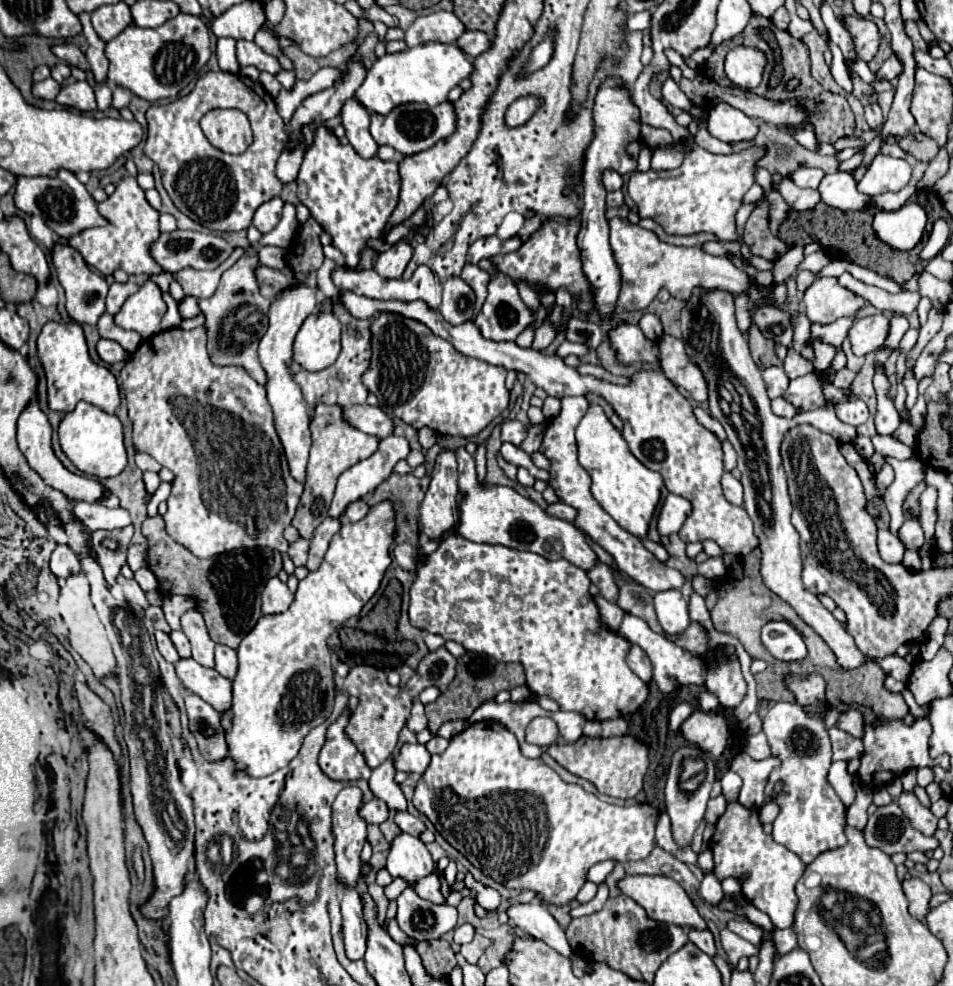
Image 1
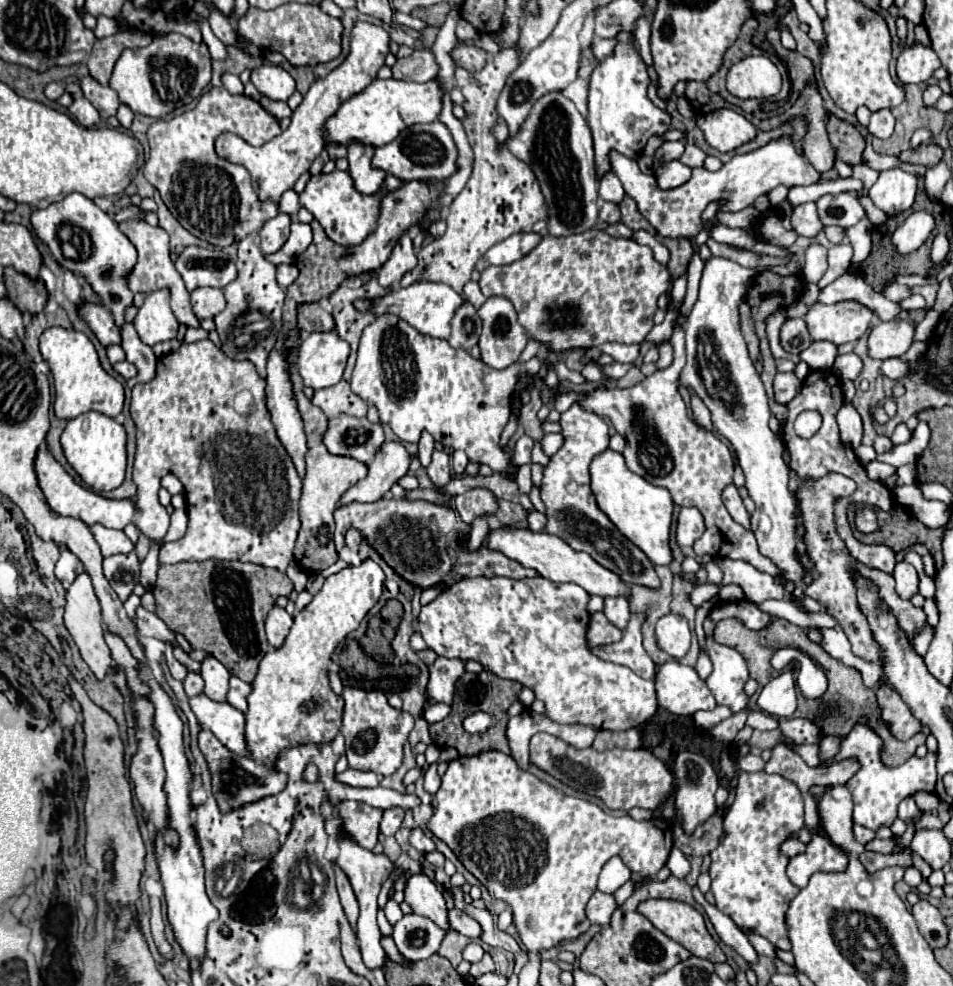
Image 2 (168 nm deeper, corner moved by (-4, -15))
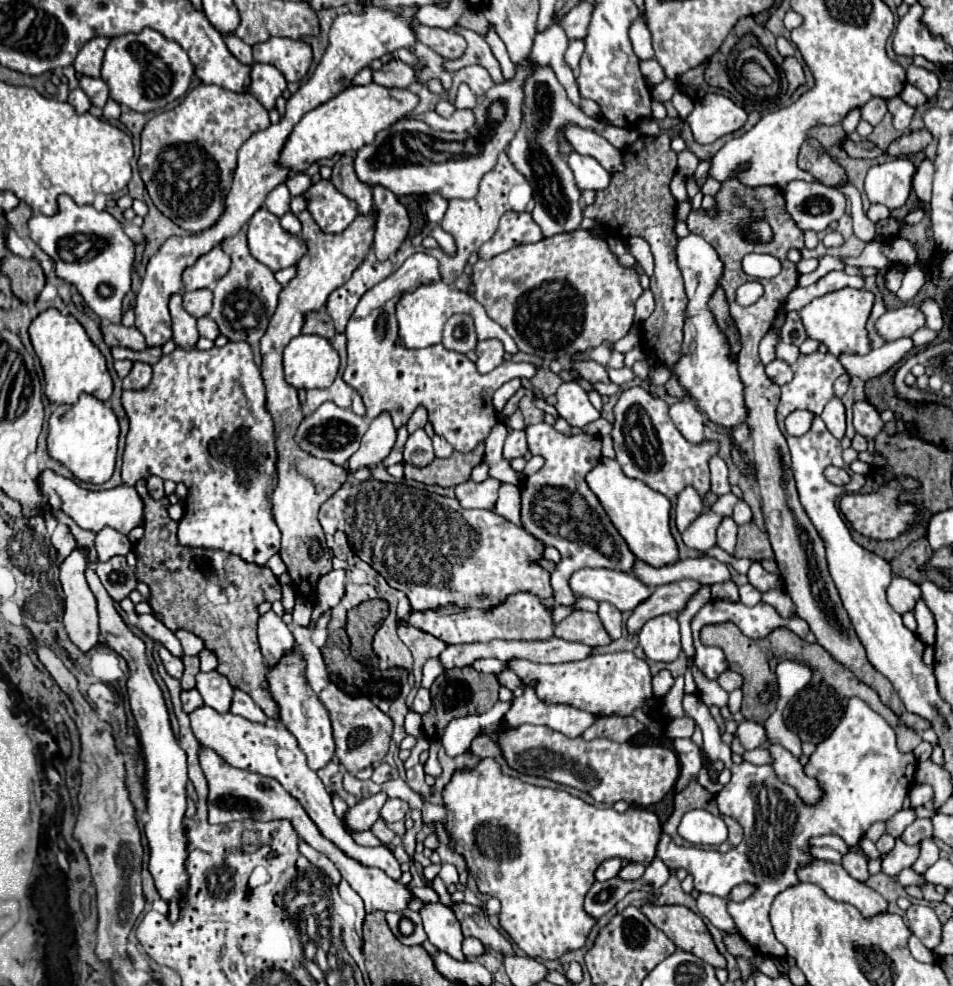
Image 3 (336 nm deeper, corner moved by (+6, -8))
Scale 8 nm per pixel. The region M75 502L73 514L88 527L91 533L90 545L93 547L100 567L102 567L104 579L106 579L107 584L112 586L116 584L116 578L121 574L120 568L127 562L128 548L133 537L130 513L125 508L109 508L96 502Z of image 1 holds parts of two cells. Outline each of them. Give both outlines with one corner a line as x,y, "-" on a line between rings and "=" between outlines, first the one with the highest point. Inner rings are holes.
75,501
73,514
89,529
124,528
131,525
131,516
125,508
109,508
98,503
=
133,525
116,529
99,529
90,533
90,545
102,567
104,579
112,586
116,584
116,578
121,574
120,568
127,562

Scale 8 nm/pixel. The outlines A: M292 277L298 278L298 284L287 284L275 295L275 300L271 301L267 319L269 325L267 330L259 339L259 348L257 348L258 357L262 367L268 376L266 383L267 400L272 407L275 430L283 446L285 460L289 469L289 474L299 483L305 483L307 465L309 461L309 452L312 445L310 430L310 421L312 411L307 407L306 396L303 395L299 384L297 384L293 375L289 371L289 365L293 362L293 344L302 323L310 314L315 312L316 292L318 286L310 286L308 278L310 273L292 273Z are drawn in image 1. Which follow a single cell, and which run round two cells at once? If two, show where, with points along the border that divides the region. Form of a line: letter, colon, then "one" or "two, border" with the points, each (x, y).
A: one

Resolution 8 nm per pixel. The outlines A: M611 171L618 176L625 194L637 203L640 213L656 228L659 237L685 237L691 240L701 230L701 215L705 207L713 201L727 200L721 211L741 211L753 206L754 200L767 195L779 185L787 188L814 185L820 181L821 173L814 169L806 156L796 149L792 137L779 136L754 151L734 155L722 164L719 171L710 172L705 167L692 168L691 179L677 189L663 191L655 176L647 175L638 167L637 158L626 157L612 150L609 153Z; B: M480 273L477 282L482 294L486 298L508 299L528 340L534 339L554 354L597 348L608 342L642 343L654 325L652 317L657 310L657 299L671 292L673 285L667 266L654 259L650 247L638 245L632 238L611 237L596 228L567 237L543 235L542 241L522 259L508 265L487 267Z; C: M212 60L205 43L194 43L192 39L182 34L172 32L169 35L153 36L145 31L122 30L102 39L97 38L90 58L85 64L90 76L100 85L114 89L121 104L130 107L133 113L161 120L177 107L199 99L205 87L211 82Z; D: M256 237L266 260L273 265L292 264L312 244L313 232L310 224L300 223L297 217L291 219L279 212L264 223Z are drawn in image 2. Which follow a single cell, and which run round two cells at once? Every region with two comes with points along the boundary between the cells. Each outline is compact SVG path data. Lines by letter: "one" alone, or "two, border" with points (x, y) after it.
A: one
B: one
C: two, border (153, 36), (146, 46), (129, 47), (119, 55), (113, 66), (108, 81), (109, 85)
D: two, border (292, 219), (290, 221), (290, 232), (284, 244), (279, 250), (266, 256)

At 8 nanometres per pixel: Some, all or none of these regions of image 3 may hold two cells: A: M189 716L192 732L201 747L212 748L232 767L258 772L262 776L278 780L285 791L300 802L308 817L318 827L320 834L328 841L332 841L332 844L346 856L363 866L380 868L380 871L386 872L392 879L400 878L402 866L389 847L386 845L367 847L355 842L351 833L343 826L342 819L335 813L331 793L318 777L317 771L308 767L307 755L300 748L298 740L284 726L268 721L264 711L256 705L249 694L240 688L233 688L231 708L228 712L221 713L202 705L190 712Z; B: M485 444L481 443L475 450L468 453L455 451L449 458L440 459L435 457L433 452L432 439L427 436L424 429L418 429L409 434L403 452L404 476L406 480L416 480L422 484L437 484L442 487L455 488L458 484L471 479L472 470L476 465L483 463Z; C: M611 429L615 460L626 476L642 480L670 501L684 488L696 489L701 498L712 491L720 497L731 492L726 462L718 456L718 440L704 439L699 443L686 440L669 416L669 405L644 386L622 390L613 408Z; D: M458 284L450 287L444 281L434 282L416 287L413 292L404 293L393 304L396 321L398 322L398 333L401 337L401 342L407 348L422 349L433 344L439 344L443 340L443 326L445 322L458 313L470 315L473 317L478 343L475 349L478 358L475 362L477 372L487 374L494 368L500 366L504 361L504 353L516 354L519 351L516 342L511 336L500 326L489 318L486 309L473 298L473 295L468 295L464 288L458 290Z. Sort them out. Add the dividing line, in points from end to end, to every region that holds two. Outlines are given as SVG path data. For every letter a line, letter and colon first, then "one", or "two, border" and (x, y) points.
A: two, border (228, 711), (241, 715), (251, 721), (260, 723), (268, 721)
B: two, border (435, 457), (424, 467), (403, 463)
C: two, border (717, 455), (714, 455), (708, 461), (711, 490)
D: two, border (479, 341), (484, 338), (498, 338), (505, 351)

